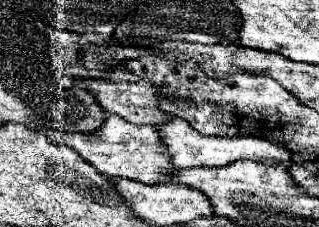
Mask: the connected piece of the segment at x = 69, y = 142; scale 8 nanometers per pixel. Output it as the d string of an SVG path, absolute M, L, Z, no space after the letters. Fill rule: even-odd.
M108 114L104 124L96 132L88 132L88 134L82 134L82 132L64 134L64 132L44 130L44 128L36 128L36 130L42 134L48 134L52 142L60 142L60 144L66 144L72 150L76 150L84 160L88 160L88 164L92 164L104 176L122 176L122 178L138 180L144 184L156 184L156 182L160 182L160 178L176 172L176 168L170 162L168 152L160 144L156 128L148 126L148 124L138 126L128 120L122 120L120 116Z

